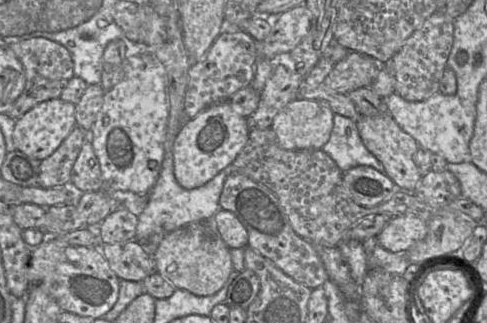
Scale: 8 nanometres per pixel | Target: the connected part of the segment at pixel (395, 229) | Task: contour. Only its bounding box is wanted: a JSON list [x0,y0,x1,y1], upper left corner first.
[376,215,427,253]

